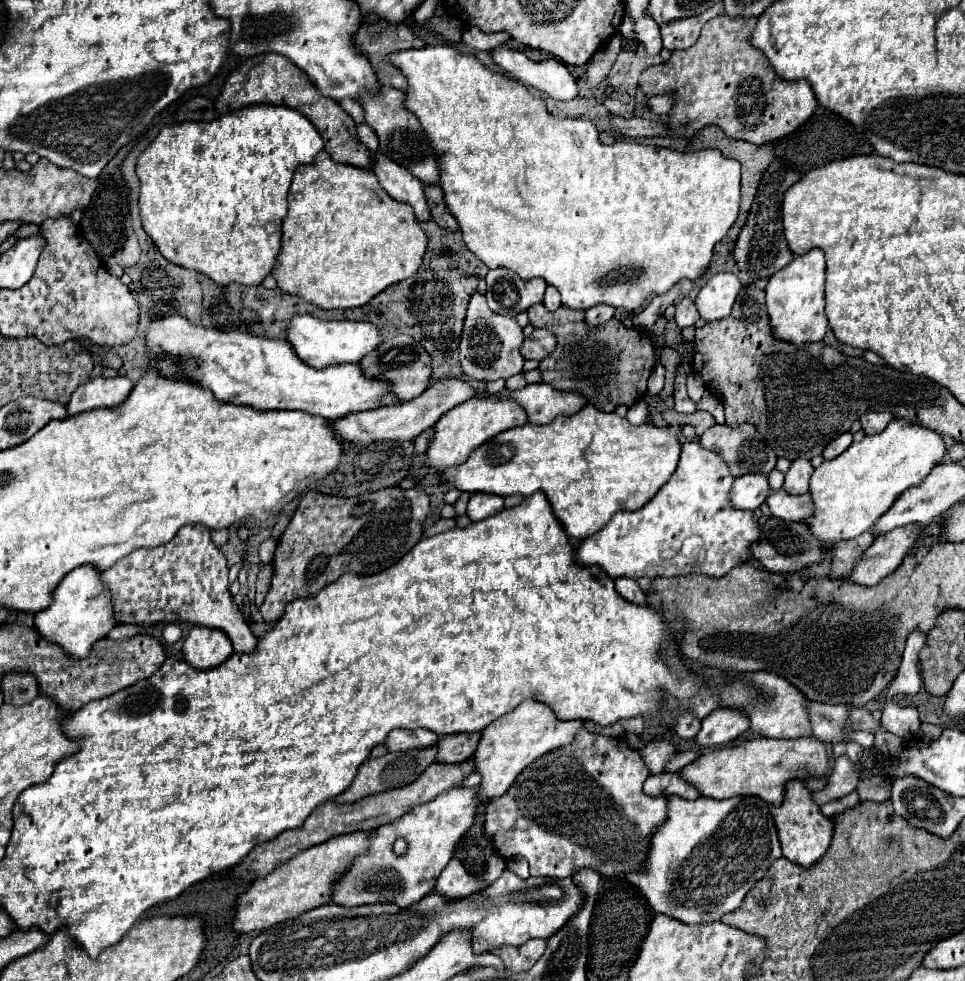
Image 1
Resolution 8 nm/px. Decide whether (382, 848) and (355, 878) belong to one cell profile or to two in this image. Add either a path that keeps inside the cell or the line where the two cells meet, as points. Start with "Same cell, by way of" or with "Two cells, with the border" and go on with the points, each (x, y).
Same cell, by way of (368, 863)

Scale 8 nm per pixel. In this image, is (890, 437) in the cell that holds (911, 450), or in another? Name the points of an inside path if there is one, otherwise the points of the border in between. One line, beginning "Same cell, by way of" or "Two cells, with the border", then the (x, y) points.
Same cell, by way of (900, 447)

